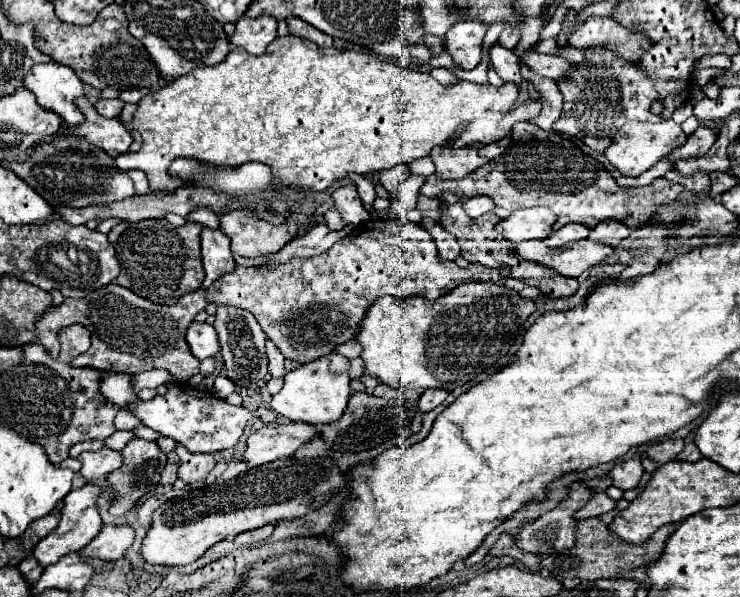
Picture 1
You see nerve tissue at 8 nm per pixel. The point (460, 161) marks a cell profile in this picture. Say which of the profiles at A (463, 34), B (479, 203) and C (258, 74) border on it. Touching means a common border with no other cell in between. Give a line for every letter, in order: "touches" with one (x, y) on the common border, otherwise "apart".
A: apart
B: apart
C: touches (453, 145)

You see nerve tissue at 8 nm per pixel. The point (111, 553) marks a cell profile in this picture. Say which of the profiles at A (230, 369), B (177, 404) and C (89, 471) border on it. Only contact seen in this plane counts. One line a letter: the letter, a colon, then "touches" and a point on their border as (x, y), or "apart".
A: apart
B: apart
C: apart

